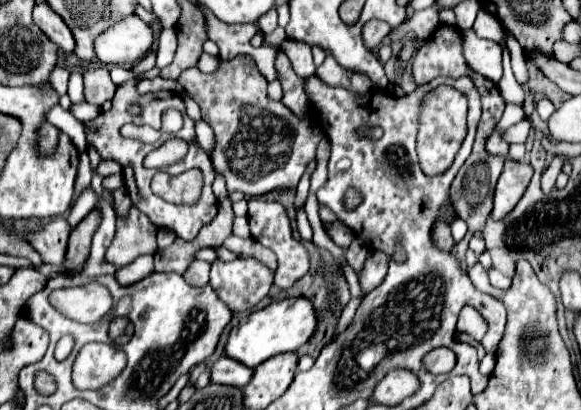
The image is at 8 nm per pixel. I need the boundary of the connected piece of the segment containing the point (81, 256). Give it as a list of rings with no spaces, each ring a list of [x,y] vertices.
[[[91,211],[69,235],[69,243],[67,243],[67,255],[63,261],[63,267],[67,271],[79,271],[85,263],[85,257],[89,255],[91,249],[91,237],[97,231],[101,223],[101,215],[99,211]]]

